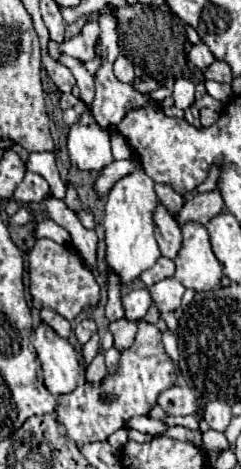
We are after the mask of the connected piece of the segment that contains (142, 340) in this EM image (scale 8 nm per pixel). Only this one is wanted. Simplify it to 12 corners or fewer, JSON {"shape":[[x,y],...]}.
{"shape":[[140,324],[114,374],[58,396],[78,446],[146,416],[176,370],[152,324]]}

